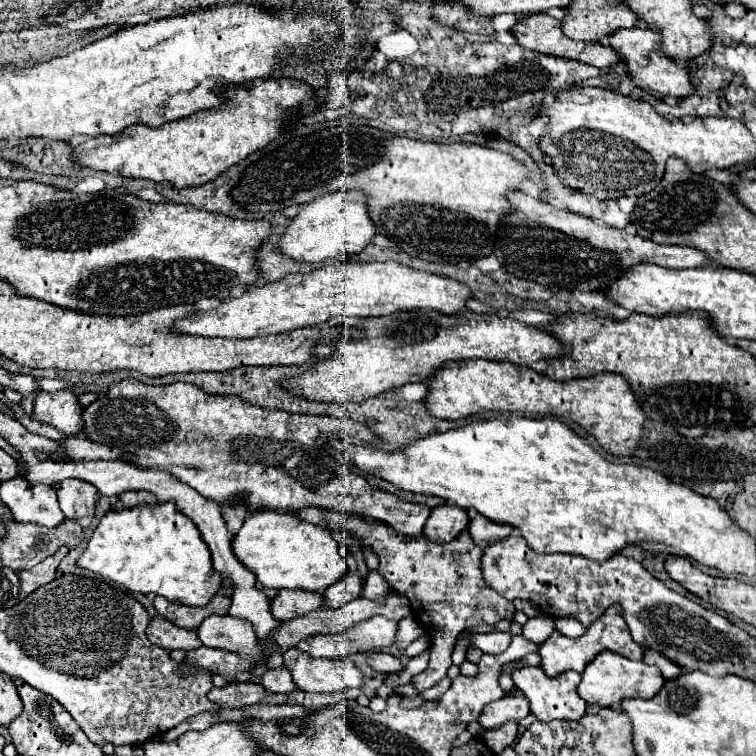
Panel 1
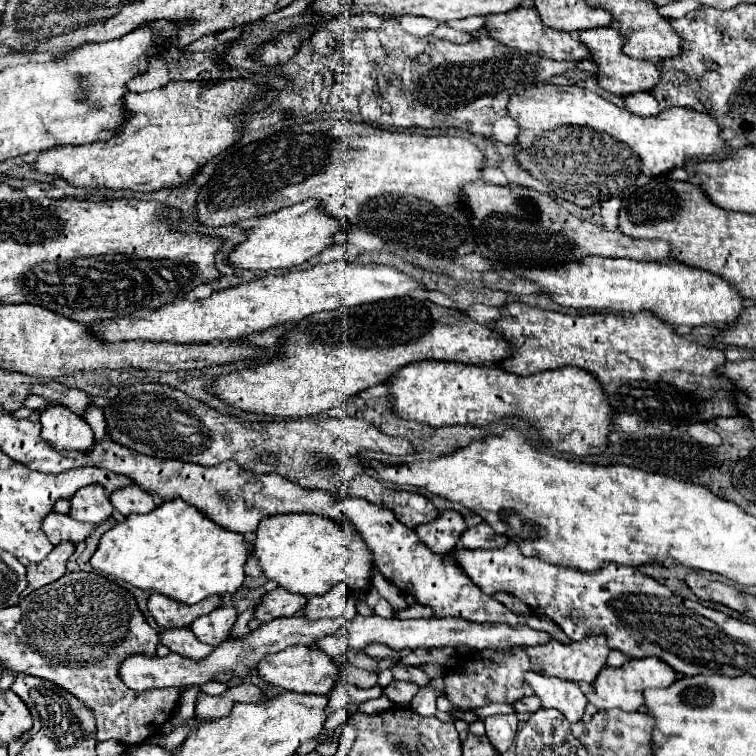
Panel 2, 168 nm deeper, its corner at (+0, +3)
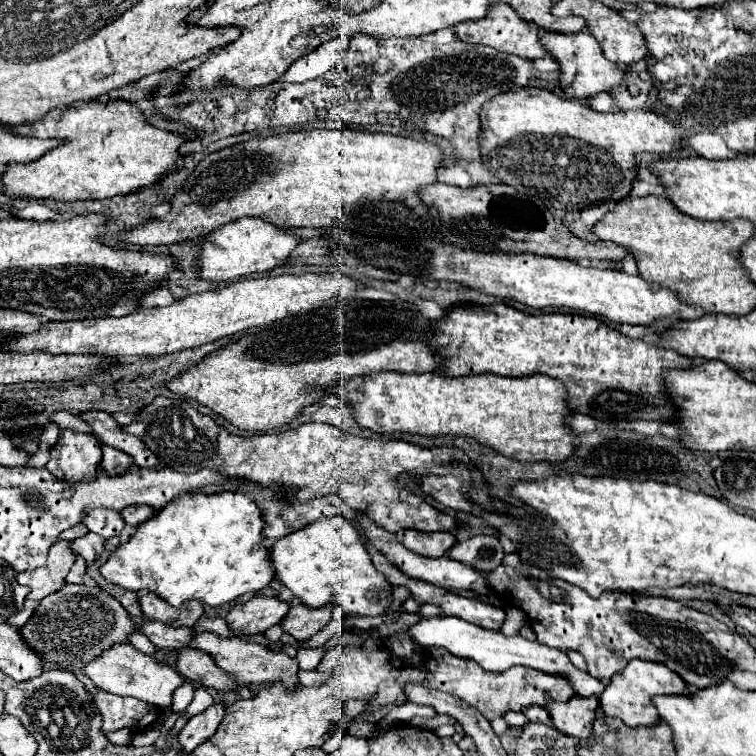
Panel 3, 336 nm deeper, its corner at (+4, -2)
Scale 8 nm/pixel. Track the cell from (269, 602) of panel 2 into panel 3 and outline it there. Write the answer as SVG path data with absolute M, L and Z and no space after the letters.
M251 597L247 603L235 605L227 617L235 633L253 635L279 625L289 611L289 603L279 597Z

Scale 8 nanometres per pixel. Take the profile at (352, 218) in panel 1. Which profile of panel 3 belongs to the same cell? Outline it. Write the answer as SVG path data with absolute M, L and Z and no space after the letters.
M245 217L235 223L229 223L213 233L209 233L203 241L203 253L199 257L201 277L211 281L233 281L253 273L267 273L291 259L293 249L299 245L299 237L289 227L279 227L267 223L261 217Z

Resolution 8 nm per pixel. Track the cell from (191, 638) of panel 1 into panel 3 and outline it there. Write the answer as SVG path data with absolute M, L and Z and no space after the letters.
M179 649L175 659L175 669L189 681L199 683L201 687L215 687L219 691L229 691L237 687L231 675L227 675L219 665L215 665L213 657L199 649Z

